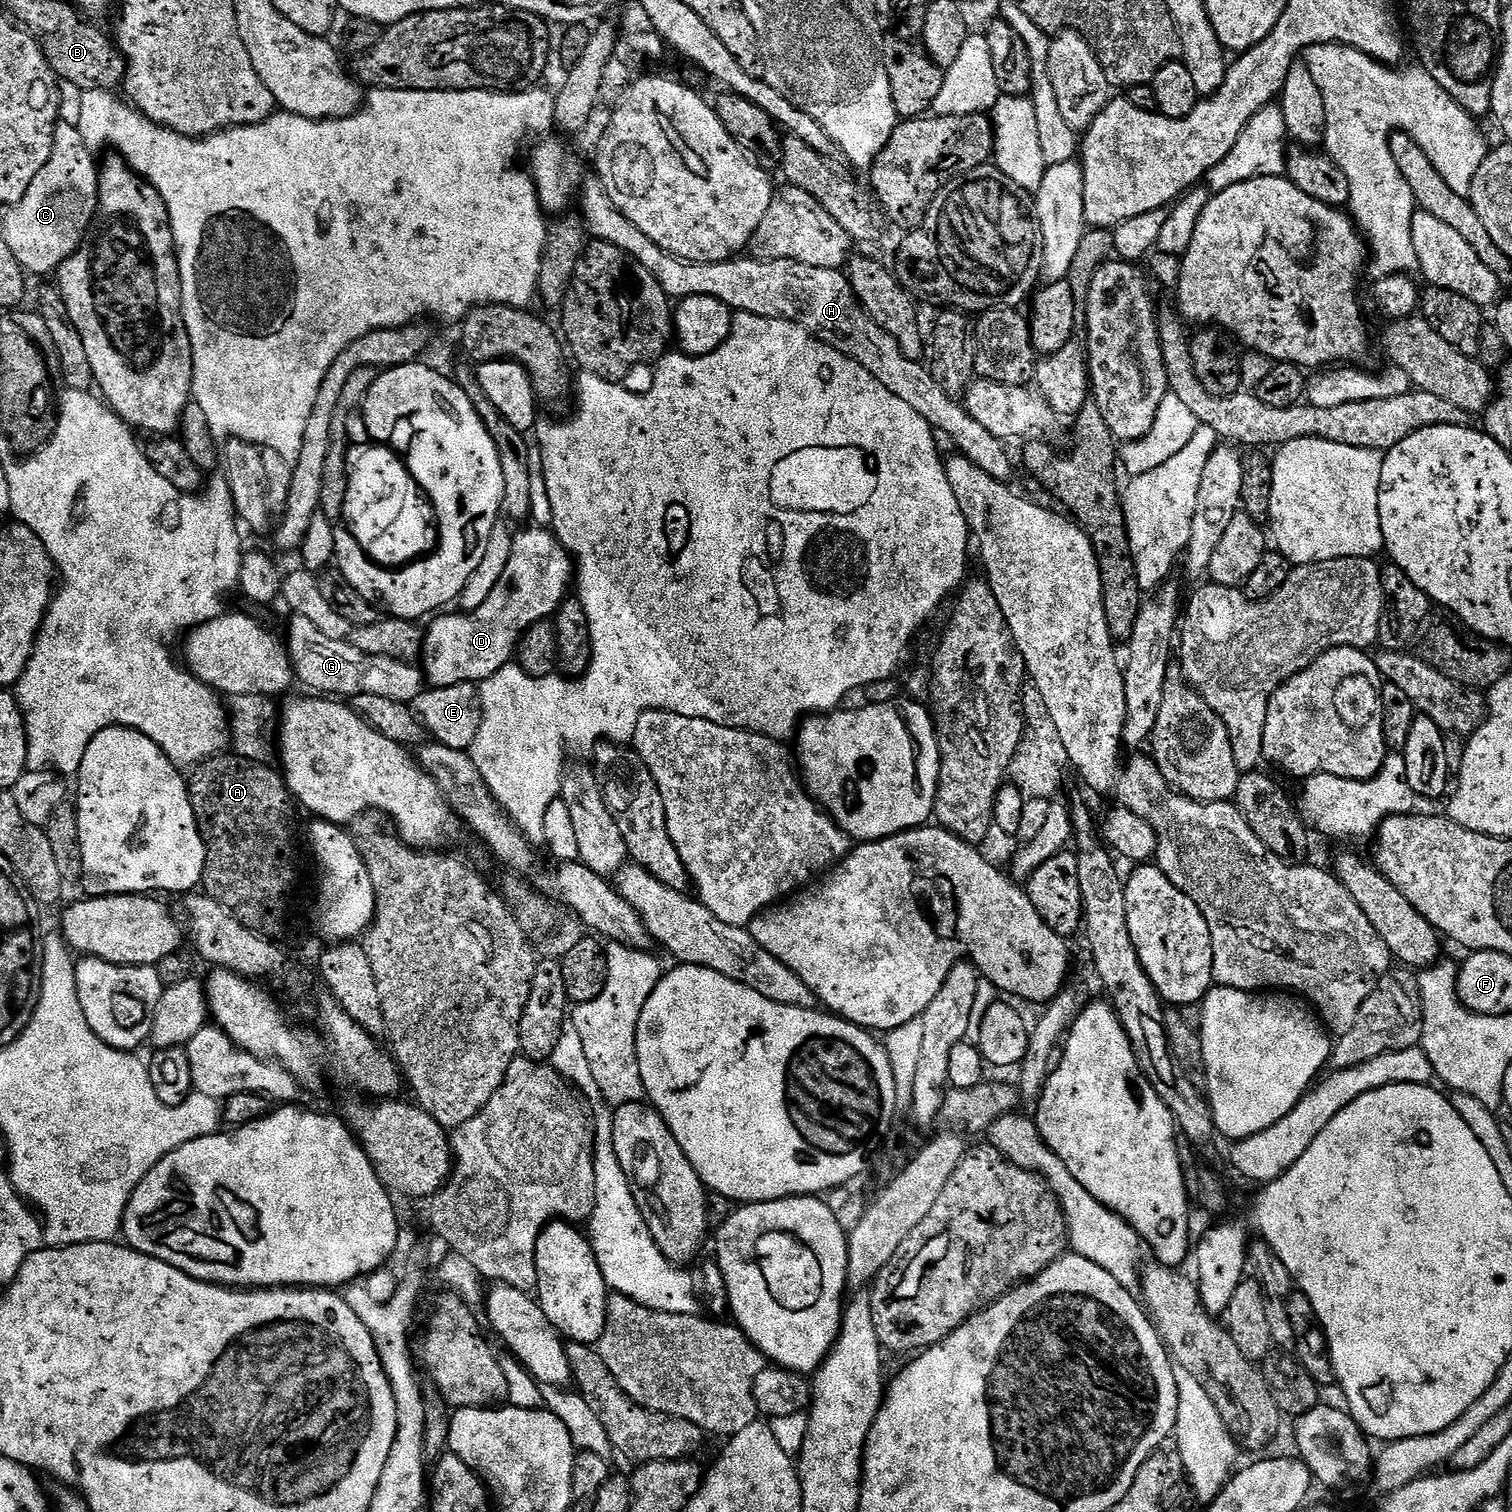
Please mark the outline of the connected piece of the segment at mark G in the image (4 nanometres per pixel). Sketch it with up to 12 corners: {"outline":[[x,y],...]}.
{"outline":[[310,618],[288,624],[292,670],[316,694],[411,705],[416,664],[362,654]]}

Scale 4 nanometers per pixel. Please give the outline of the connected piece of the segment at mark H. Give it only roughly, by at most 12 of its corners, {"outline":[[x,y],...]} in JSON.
{"outline":[[584,188],[595,239],[670,298],[789,320],[854,358],[995,480],[1005,445],[870,318],[843,271],[793,260],[707,264],[654,246]]}

